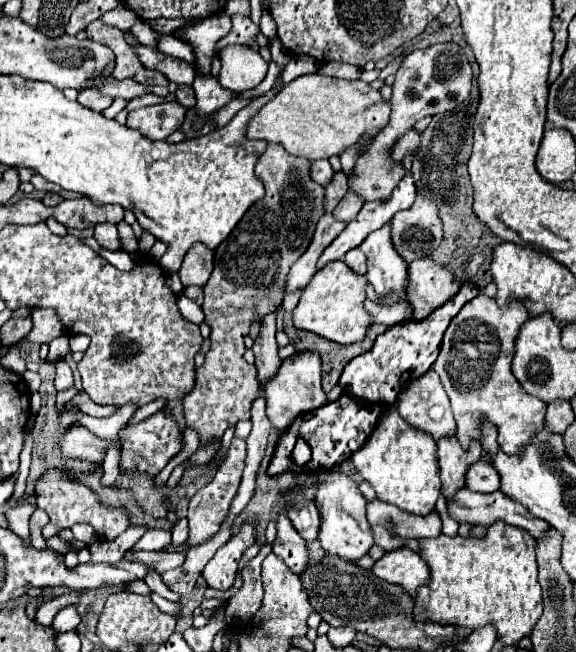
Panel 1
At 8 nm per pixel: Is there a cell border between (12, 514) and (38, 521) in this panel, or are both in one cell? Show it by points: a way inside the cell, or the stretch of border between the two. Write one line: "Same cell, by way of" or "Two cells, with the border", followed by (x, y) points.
Two cells, with the border (30, 543), (29, 521), (31, 515), (34, 513), (34, 510), (36, 510), (37, 507)

